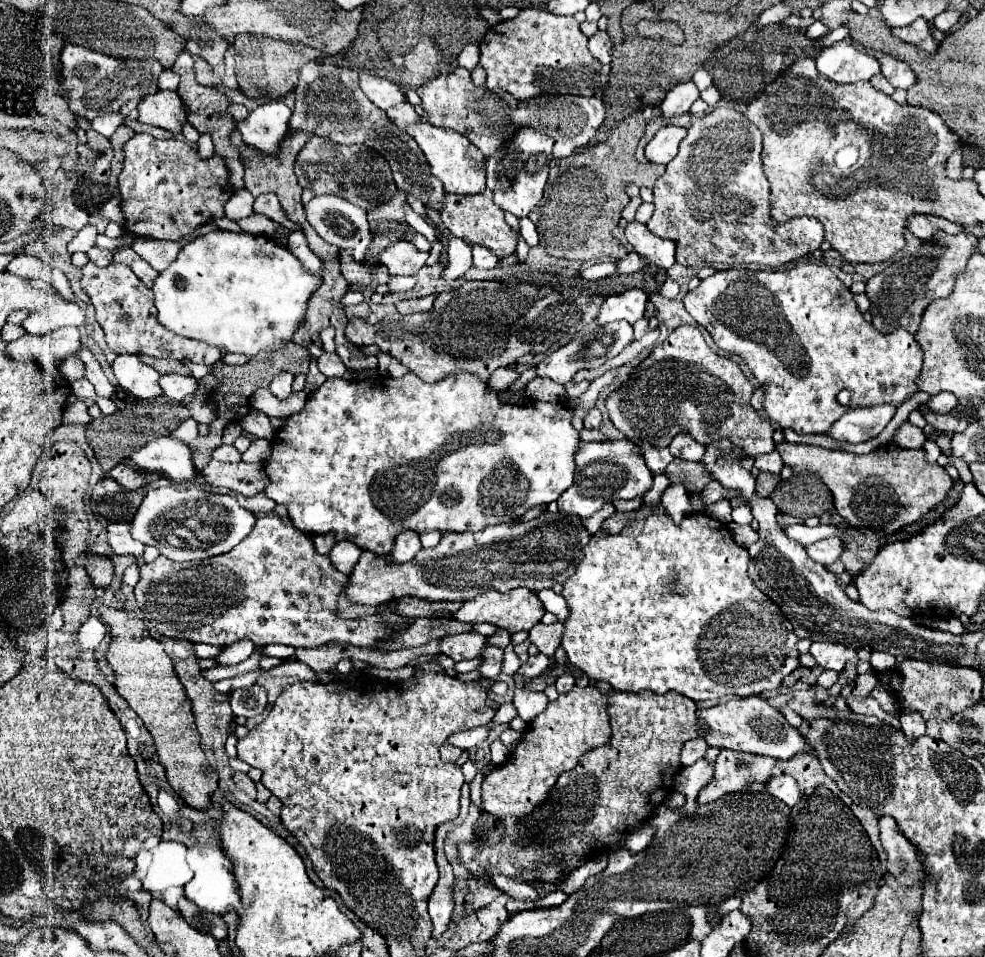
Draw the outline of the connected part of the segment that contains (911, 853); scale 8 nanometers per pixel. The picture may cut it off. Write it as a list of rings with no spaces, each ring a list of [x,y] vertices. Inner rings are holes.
[[[880,816],[878,818],[880,840],[888,854],[888,872],[900,882],[902,888],[908,888],[916,880],[924,882],[924,866],[922,856],[918,854],[916,846],[910,844],[898,830],[894,818]]]

